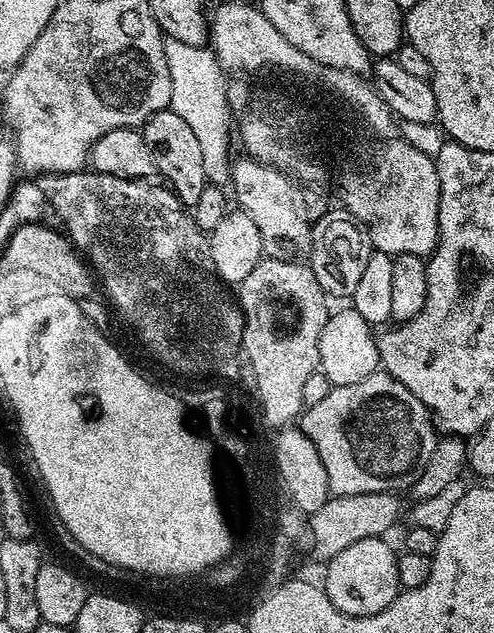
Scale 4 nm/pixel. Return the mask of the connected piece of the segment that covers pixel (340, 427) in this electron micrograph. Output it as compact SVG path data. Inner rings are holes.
M377 372L366 376L366 380L358 380L358 384L333 386L332 391L330 391L326 397L318 400L318 404L307 407L307 409L303 411L298 426L299 429L303 430L304 435L314 444L314 448L318 448L318 456L326 468L328 489L333 495L399 492L398 490L402 489L403 486L405 486L405 488L411 487L419 474L423 472L427 461L430 460L430 454L434 452L438 439L438 431L428 407L422 404L422 400L418 400L418 396L414 396L414 392L410 392L410 388L406 388L398 380L394 380L387 372Z

